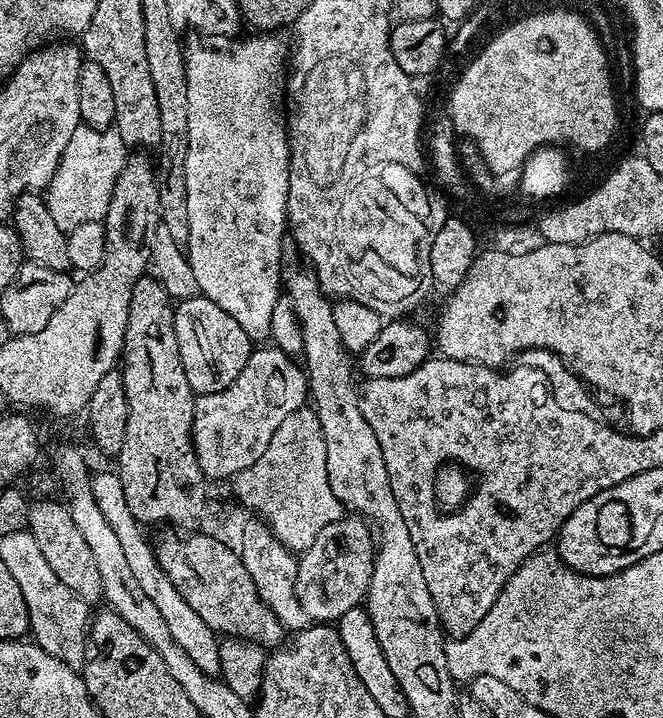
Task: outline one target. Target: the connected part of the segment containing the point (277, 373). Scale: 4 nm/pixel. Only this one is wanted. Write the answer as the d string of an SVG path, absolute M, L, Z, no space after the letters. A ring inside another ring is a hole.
M260 346L246 358L242 374L226 390L197 395L192 423L192 445L202 474L212 482L223 476L235 478L244 472L270 446L274 430L309 399L305 369L295 364L289 353L275 346ZM268 347L268 348L264 348ZM300 367L300 368L299 368Z

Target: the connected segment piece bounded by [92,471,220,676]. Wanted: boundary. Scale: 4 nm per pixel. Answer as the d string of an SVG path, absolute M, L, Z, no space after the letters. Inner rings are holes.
M115 471L95 473L92 476L92 489L94 498L106 516L106 522L110 524L110 530L118 534L118 542L122 542L122 550L126 553L126 563L130 566L130 571L134 573L134 579L138 581L138 586L146 593L146 598L158 606L158 611L162 614L162 619L166 622L167 629L170 630L170 638L174 640L190 656L190 662L198 666L207 676L216 676L220 670L220 649L218 647L217 633L213 632L198 614L194 614L192 607L186 603L186 598L178 594L174 582L166 578L162 566L158 566L156 554L150 540L144 537L145 529L130 514L130 506L126 506L126 494L122 494L122 482Z

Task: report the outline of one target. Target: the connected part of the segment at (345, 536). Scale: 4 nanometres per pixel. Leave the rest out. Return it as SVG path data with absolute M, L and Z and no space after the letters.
M348 514L320 531L318 538L314 538L312 545L304 549L299 557L294 575L294 597L300 603L301 610L309 616L309 621L336 622L342 614L346 614L346 610L361 607L368 594L373 563L374 532L369 521L355 514Z

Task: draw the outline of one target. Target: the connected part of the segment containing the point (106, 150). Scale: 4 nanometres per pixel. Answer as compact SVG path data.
M80 123L74 130L70 142L60 159L58 170L46 189L46 203L54 222L58 227L71 230L80 223L103 221L110 206L110 194L118 174L122 174L124 161L128 159L130 149L124 145L115 127L92 128Z

